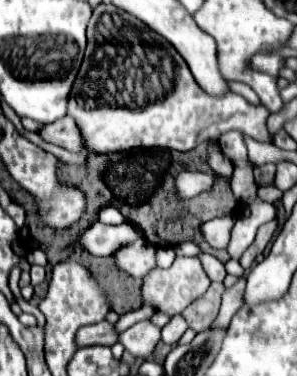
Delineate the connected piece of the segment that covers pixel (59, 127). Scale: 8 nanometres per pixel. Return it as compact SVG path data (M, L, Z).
M63 116L61 120L55 120L53 124L43 124L37 132L45 142L57 144L69 152L83 152L83 140L77 130L77 124L69 120L69 116Z

